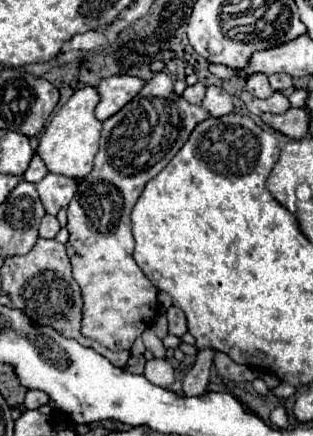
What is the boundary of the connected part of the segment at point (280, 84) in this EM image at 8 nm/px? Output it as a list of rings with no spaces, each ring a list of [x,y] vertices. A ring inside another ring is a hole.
[[[276,73],[276,75],[270,75],[268,79],[270,79],[270,85],[274,91],[284,91],[284,89],[292,87],[292,77],[286,73]]]

